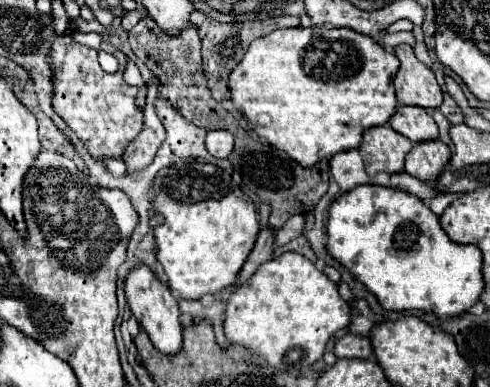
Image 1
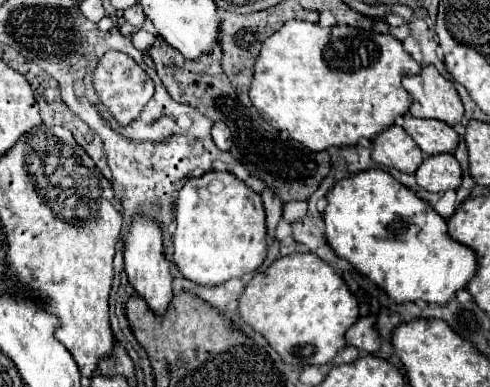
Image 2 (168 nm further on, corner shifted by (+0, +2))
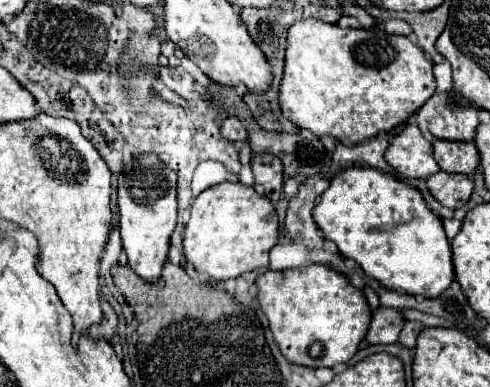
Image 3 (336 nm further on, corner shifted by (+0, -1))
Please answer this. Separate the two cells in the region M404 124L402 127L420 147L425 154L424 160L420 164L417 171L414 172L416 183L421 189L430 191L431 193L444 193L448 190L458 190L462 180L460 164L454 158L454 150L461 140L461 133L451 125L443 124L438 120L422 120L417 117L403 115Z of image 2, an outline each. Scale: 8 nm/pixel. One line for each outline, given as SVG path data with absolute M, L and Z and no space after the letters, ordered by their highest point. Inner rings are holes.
M403 115L402 127L427 155L453 153L461 140L461 133L451 125L438 120L422 120L417 117Z
M438 153L425 156L413 175L421 189L442 194L448 190L458 190L462 174L453 153Z

